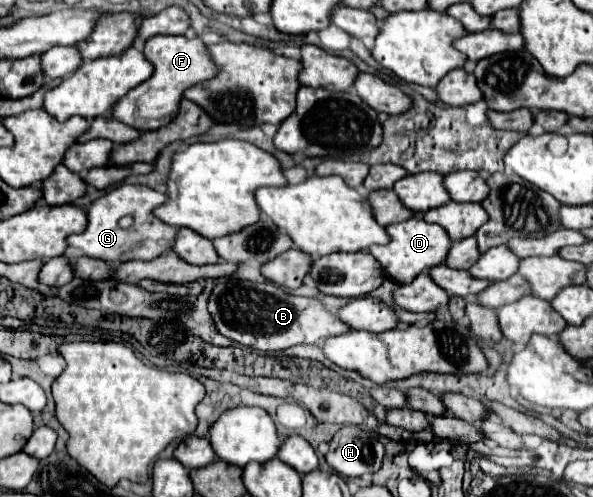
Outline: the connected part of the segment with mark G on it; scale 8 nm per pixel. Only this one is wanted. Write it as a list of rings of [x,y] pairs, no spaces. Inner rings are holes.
[[[118,185],[116,189],[92,201],[92,205],[88,207],[88,227],[80,235],[70,235],[68,245],[80,249],[86,257],[102,259],[108,263],[154,259],[162,255],[166,249],[170,249],[178,231],[176,227],[166,225],[152,215],[152,209],[164,203],[164,199],[164,193],[158,193],[144,185]],[[126,215],[132,217],[130,223],[122,223]]]

